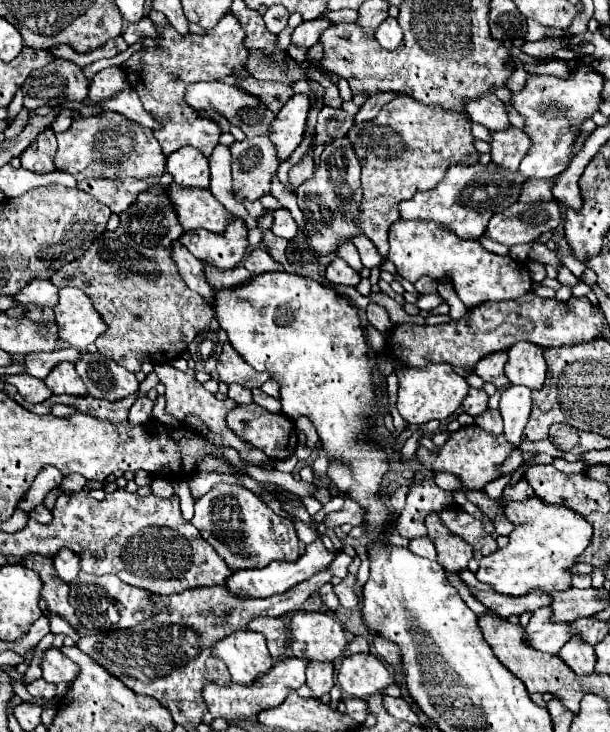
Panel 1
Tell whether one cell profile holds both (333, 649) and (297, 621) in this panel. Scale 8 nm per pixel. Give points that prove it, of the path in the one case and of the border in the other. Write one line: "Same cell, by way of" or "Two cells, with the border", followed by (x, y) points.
Same cell, by way of (316, 630)

